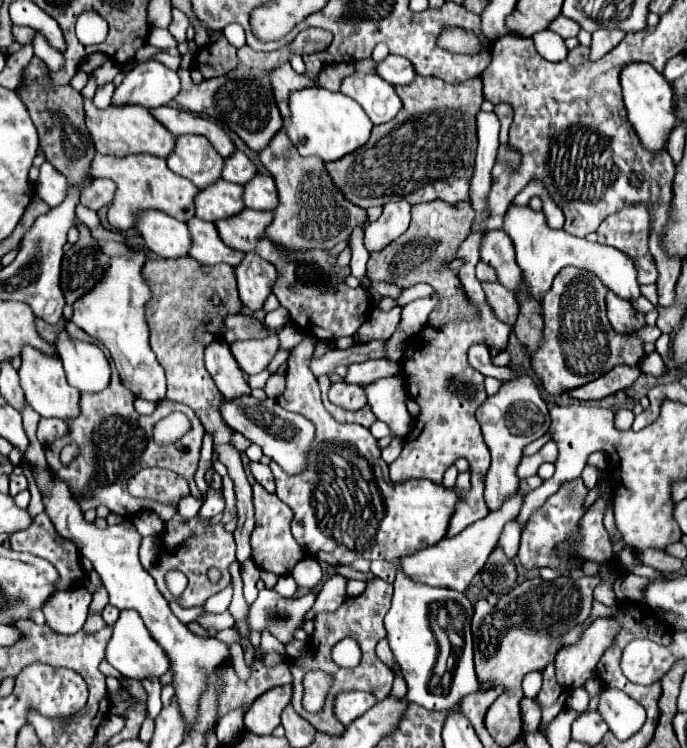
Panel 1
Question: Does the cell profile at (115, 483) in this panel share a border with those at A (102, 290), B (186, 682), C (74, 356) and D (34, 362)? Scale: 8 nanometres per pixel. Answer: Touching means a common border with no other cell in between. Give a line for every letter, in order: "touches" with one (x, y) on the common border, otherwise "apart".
A: touches (121, 382)
B: touches (70, 492)
C: touches (107, 384)
D: touches (78, 409)

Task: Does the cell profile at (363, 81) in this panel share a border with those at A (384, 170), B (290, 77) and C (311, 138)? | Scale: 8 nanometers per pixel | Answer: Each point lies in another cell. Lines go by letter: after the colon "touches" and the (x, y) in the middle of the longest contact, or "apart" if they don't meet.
A: touches (396, 113)
B: apart
C: touches (359, 105)

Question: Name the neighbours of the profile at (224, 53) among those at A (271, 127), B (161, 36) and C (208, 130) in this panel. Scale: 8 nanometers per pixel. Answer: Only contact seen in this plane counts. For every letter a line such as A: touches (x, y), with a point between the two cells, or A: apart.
A: touches (230, 71)
B: apart
C: apart

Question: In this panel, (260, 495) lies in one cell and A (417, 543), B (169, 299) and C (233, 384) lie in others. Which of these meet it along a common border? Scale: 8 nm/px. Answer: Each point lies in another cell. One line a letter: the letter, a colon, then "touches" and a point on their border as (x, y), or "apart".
A: touches (291, 522)
B: touches (254, 522)
C: apart

